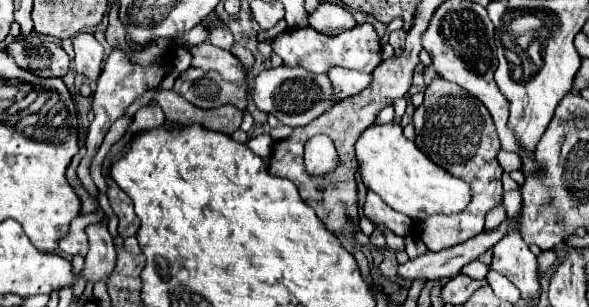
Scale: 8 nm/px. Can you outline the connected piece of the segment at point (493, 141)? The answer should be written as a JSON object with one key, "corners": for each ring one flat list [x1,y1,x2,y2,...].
{"corners":[[433,79,427,85,425,101,421,107,415,109,413,125,417,129,417,137,415,137,417,147,433,163,441,165,449,173,455,173,457,177,467,181,473,191,467,211,459,215,433,215,433,217,427,217,425,223,415,225,415,233,419,235,419,239,425,243,429,251,449,249,483,231,487,211,501,203,503,169,497,161,501,143,487,107,477,97,467,93,463,87,449,83,445,79]]}

